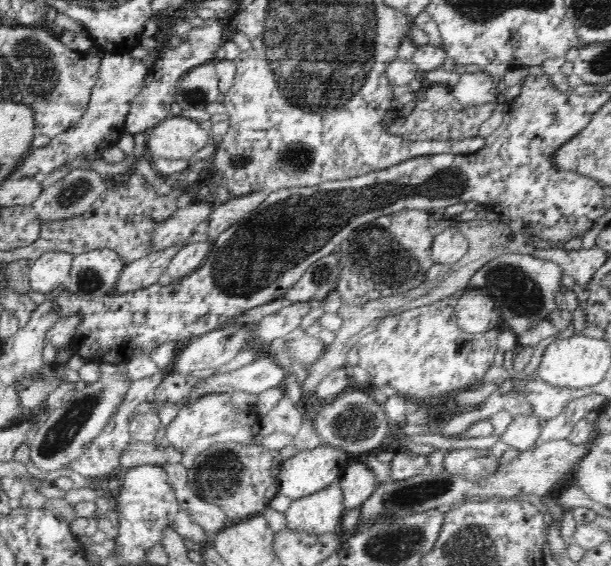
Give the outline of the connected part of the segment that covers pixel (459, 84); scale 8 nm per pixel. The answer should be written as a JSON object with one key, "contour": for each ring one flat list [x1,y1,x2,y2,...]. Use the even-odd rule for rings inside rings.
{"contour":[[459,70,457,76,451,81,451,91,455,98,462,106,468,108,470,105,483,105,495,101,499,89,491,75,483,70,478,73]]}

